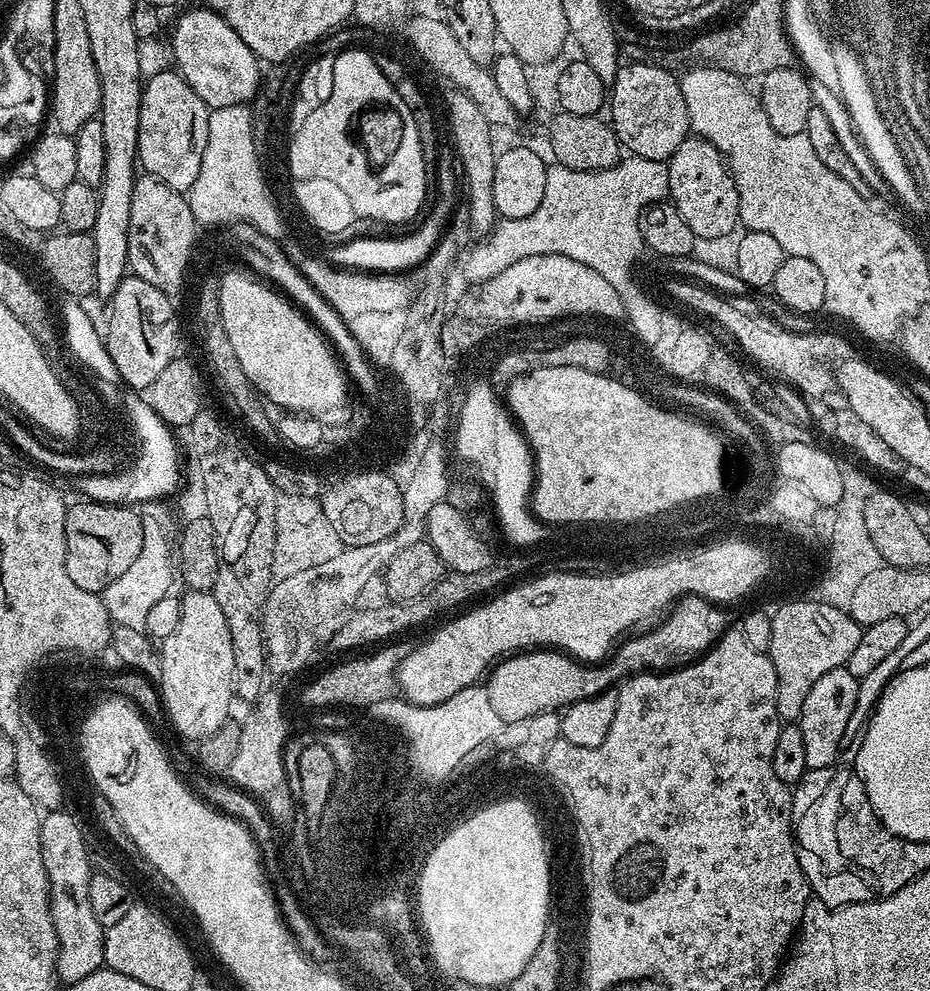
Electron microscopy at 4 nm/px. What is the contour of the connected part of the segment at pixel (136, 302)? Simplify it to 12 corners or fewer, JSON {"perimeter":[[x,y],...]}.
{"perimeter":[[125,275],[106,343],[129,389],[177,359],[175,303]]}

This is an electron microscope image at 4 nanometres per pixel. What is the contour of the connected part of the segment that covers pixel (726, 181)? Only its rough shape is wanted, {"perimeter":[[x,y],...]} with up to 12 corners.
{"perimeter":[[692,134],[666,163],[670,203],[702,239],[740,224],[720,151]]}

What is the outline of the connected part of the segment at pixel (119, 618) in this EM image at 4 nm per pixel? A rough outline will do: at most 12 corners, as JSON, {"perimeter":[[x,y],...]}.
{"perimeter":[[144,520],[142,550],[106,586],[113,625],[142,632],[173,591],[174,544]]}

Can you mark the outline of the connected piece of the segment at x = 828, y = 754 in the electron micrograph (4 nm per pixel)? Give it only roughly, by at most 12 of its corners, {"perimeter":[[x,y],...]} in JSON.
{"perimeter":[[822,674],[798,721],[809,770],[831,769],[854,724],[858,677]]}

